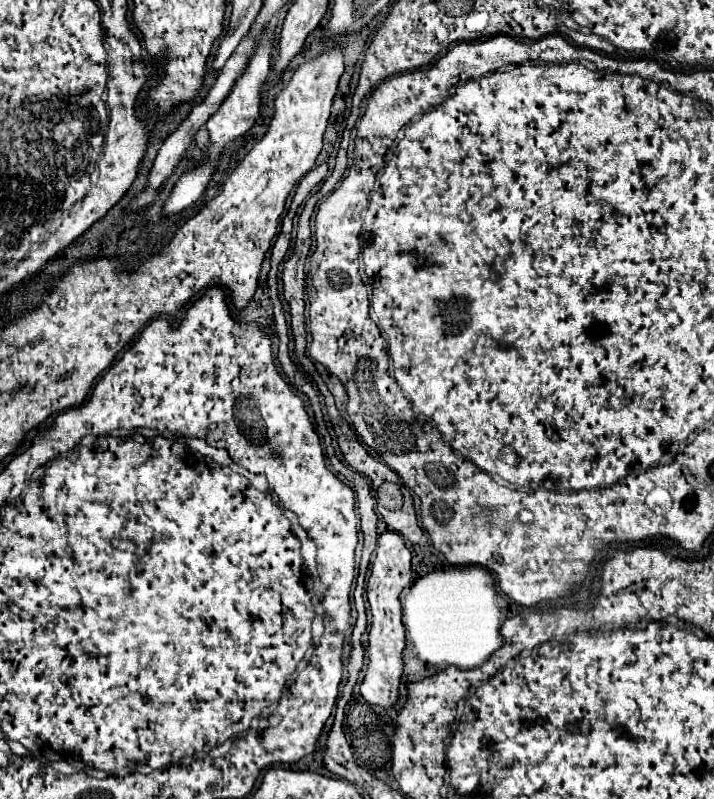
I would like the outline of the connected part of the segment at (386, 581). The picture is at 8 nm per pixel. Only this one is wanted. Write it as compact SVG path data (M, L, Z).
M384 531L378 539L376 555L370 569L368 579L368 603L372 611L372 625L368 631L368 647L366 647L366 675L360 685L360 693L370 705L380 705L390 709L400 695L400 679L402 679L402 651L406 647L406 633L400 619L400 591L410 583L410 551L406 549L404 539L394 531Z

